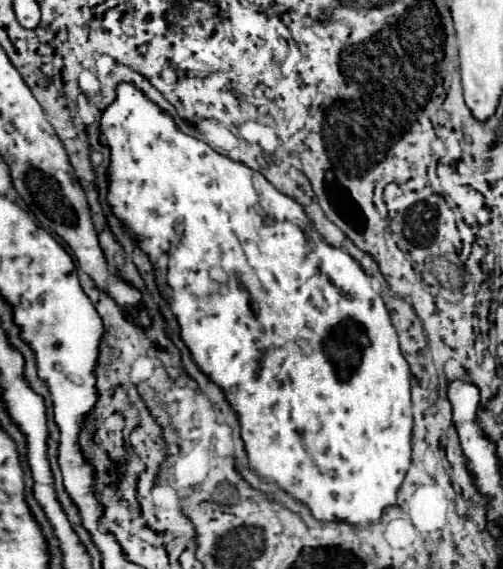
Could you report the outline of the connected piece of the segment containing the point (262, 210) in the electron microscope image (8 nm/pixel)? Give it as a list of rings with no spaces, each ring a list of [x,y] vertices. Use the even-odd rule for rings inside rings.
[[[120,83],[116,87],[116,99],[104,109],[100,117],[100,145],[110,149],[110,165],[108,165],[108,195],[106,201],[110,205],[110,211],[116,219],[120,219],[126,227],[128,233],[136,235],[138,247],[150,257],[154,263],[156,271],[156,283],[162,293],[162,297],[170,303],[170,311],[174,313],[178,325],[180,325],[180,339],[184,345],[190,349],[190,355],[198,369],[214,383],[218,385],[232,411],[240,419],[240,437],[244,441],[244,451],[248,455],[248,465],[250,469],[266,481],[274,481],[282,491],[292,495],[298,503],[306,505],[310,513],[322,521],[346,521],[350,525],[370,525],[380,521],[382,513],[386,507],[396,505],[398,489],[404,483],[406,471],[410,469],[412,463],[412,429],[414,429],[414,419],[412,419],[412,401],[410,401],[410,365],[404,359],[398,343],[396,329],[390,321],[390,313],[382,301],[382,295],[372,289],[372,277],[360,267],[360,263],[346,253],[340,247],[328,245],[322,235],[316,231],[314,223],[308,219],[302,203],[292,199],[286,193],[280,193],[262,173],[246,167],[240,161],[232,161],[226,155],[220,155],[214,151],[208,143],[202,139],[196,139],[192,135],[186,135],[178,129],[174,119],[158,105],[154,105],[142,89],[138,89],[134,83]],[[214,267],[220,267],[226,273],[226,281],[220,283],[212,279],[210,271]],[[254,307],[264,307],[264,331],[258,325],[256,311]],[[352,317],[364,327],[362,343],[364,343],[364,353],[362,353],[362,365],[356,369],[348,381],[338,379],[332,363],[322,355],[322,339],[326,339],[328,331],[342,319]]]

